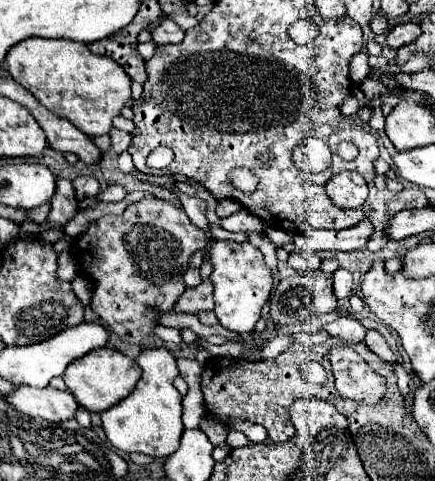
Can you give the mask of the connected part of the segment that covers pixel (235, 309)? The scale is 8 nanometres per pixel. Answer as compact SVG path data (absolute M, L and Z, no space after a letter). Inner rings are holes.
M214 240L208 250L204 250L204 258L212 264L210 280L214 284L214 302L216 302L216 316L224 328L234 332L252 332L254 324L260 318L262 306L268 302L270 292L274 288L272 270L264 262L262 252L252 246L250 242L228 242L228 240Z

